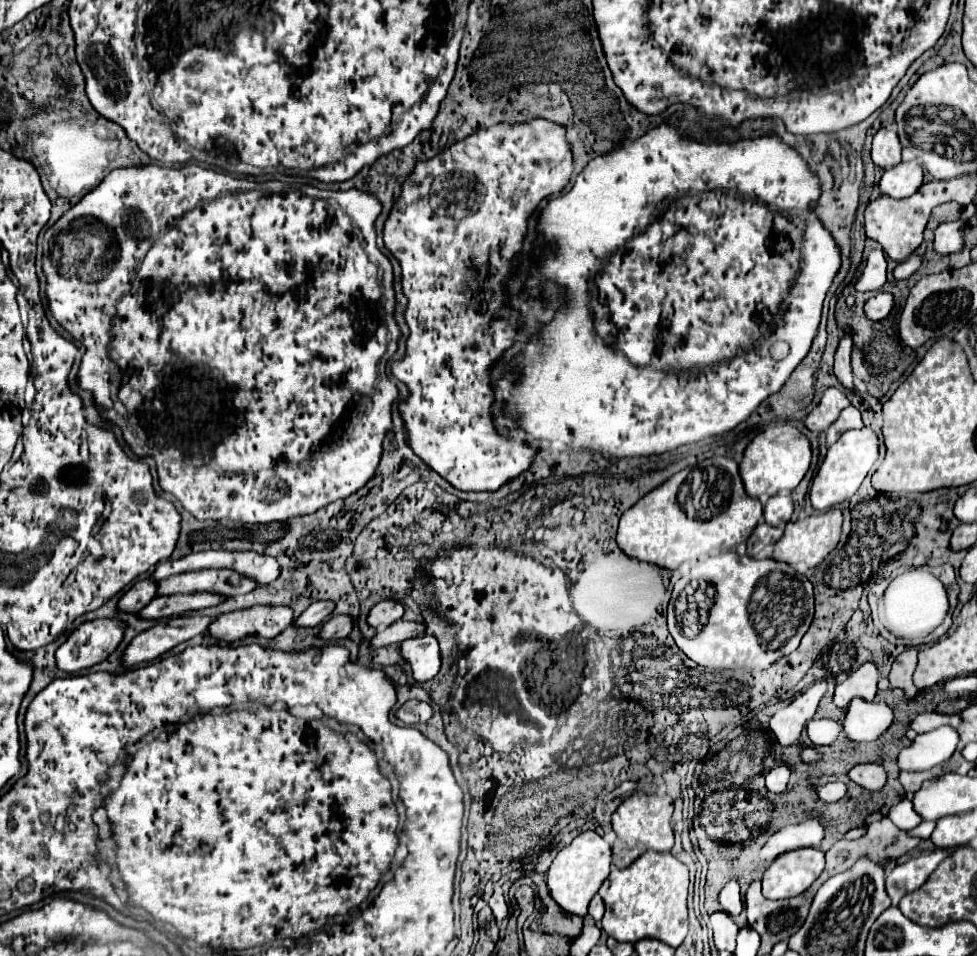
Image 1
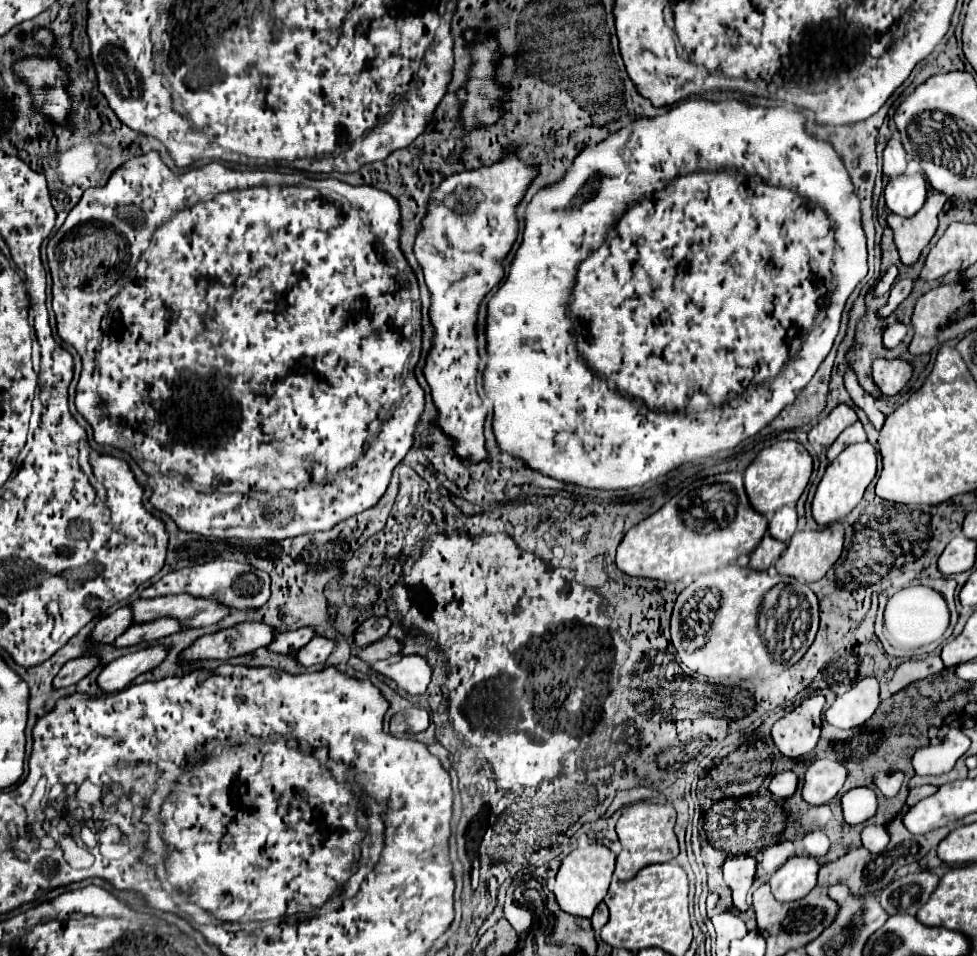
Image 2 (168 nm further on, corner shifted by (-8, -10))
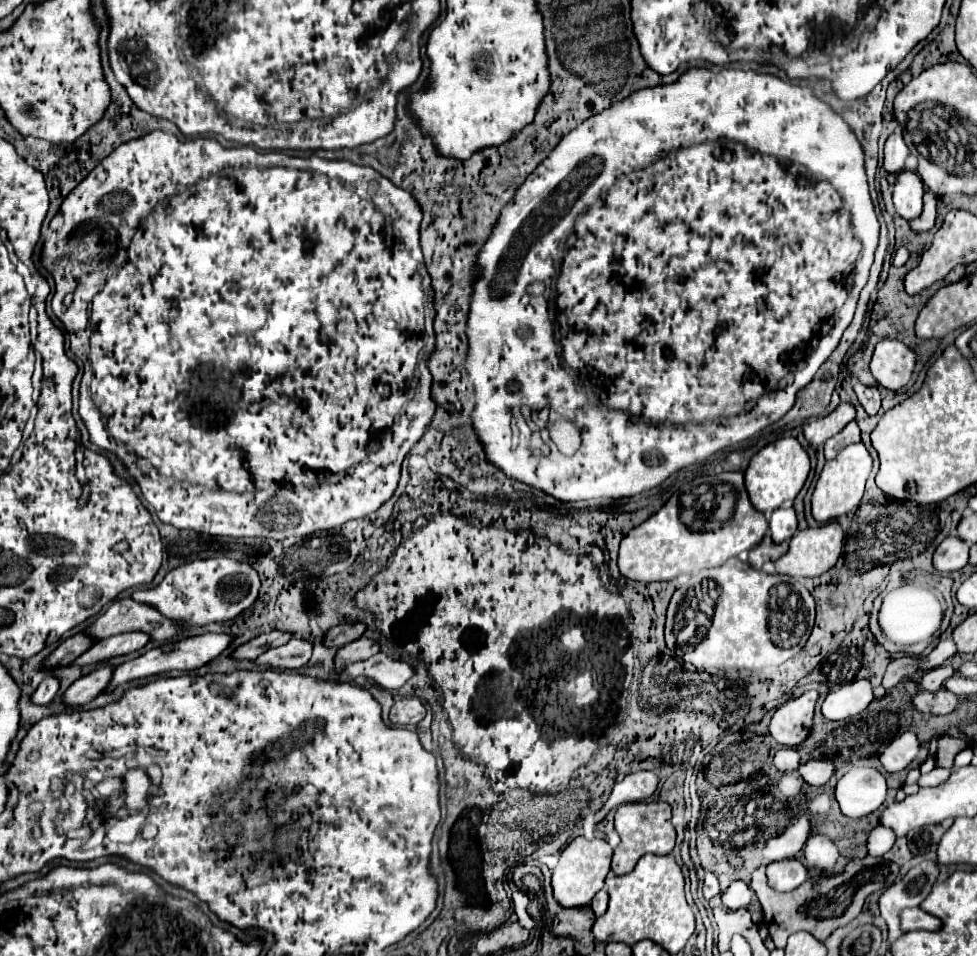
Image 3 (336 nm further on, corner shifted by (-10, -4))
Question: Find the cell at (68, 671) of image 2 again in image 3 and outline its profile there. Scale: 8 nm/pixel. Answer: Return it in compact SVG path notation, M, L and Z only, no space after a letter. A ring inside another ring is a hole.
M48 675L40 683L40 687L36 689L36 693L32 695L32 703L42 703L42 705L50 703L54 699L54 695L58 693L58 689L60 689L60 679L54 677L54 675Z

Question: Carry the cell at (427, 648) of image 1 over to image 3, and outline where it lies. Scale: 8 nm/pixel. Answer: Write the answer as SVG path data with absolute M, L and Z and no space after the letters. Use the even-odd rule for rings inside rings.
M376 653L370 659L352 663L352 677L368 677L384 689L400 689L414 675L412 665L388 657L386 653Z

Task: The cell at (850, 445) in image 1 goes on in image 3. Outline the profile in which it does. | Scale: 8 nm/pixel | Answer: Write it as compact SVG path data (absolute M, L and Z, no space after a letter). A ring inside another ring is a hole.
M864 443L846 445L832 461L826 461L826 465L818 477L814 495L812 495L814 519L818 523L828 523L828 521L834 521L840 515L848 513L850 509L854 509L864 495L864 485L866 485L870 471L872 471L872 457L870 457L868 449L864 447Z

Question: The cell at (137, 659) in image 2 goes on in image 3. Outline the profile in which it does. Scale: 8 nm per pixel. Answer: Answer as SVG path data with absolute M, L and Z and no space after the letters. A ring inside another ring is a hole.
M106 663L106 665L100 665L98 669L94 669L92 673L80 677L78 681L74 681L72 687L64 693L64 703L72 705L72 707L90 703L94 697L98 697L108 687L114 669L116 669L114 665Z

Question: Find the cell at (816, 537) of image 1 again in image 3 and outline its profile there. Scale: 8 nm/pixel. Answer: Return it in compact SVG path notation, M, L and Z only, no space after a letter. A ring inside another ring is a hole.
M836 521L826 523L822 527L802 529L792 537L788 553L784 553L774 563L776 573L790 575L790 577L818 577L818 575L826 573L830 567L836 565L836 561L838 561L838 557L842 553L842 545L844 545L844 533L842 533L842 527Z

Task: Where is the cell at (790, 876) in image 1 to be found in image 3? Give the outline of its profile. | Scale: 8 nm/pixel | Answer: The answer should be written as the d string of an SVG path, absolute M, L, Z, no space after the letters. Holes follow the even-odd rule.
M784 859L766 867L768 885L776 891L794 891L808 879L808 869L800 859Z

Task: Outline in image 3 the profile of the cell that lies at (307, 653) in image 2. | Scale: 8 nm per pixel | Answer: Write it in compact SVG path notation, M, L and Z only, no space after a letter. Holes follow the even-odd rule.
M292 639L282 647L268 649L256 659L256 663L276 669L302 669L310 661L310 657L312 657L312 641Z

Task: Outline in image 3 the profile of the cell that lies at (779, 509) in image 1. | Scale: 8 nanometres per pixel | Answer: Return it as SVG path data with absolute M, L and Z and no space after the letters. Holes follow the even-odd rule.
M782 505L778 507L772 517L770 517L770 535L776 543L782 543L782 541L788 541L794 531L798 527L798 521L796 521L796 511L794 507L790 505Z

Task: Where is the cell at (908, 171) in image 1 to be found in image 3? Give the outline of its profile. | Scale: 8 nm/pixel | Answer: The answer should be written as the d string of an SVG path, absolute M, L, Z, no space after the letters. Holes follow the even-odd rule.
M910 171L898 173L892 199L896 213L902 219L908 221L922 213L922 195L924 195L924 183L918 177L918 173L910 173Z

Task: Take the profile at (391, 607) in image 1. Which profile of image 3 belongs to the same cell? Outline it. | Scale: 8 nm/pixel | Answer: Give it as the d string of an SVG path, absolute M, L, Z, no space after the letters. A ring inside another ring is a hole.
M344 623L344 625L338 625L334 629L330 629L324 637L324 643L328 647L342 647L346 643L352 643L356 639L360 639L366 631L366 625L364 623Z

